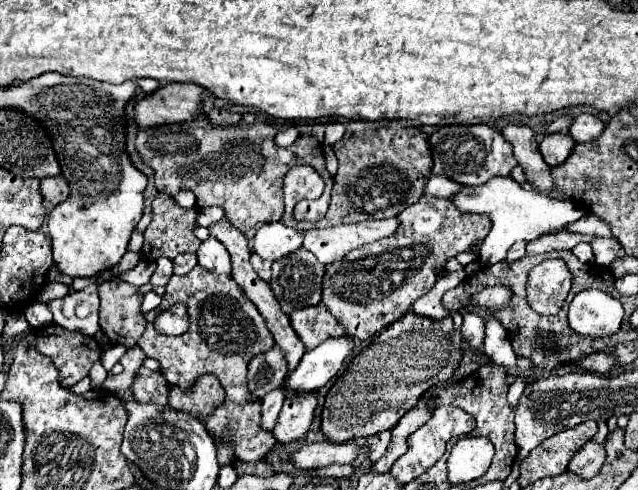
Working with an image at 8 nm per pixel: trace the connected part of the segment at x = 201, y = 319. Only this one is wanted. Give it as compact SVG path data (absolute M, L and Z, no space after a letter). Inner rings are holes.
M196 265L190 273L178 277L172 275L170 283L166 285L166 295L162 297L162 305L154 311L142 313L148 327L140 337L138 345L144 353L162 365L162 373L166 375L170 385L180 389L190 389L198 377L204 373L212 373L220 379L220 385L226 391L226 397L210 417L206 417L204 425L210 435L226 437L234 441L234 453L240 461L260 461L276 443L274 435L260 429L260 399L248 391L248 363L254 355L272 349L274 337L266 329L262 315L258 313L256 305L248 301L236 281L230 277L218 277L200 265ZM176 301L188 303L190 315L190 329L178 337L160 335L154 329L154 317L174 305Z

